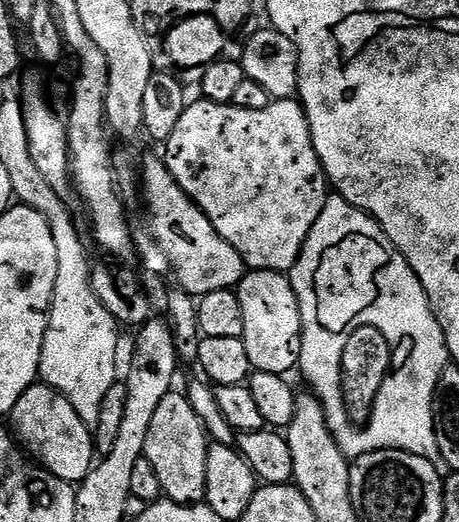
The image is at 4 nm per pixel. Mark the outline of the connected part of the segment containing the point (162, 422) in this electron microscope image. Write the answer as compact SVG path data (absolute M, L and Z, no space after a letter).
M171 391L163 395L163 403L155 410L151 427L147 431L145 458L151 463L159 479L163 497L177 504L193 505L204 502L207 491L207 451L211 441L205 424L195 415L184 392Z

